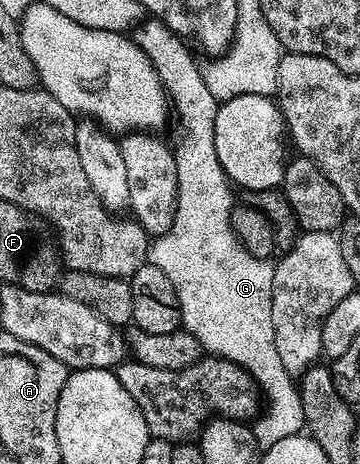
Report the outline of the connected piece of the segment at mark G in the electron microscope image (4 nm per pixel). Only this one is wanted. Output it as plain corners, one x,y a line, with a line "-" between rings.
155,16
140,21
133,30
133,41
150,56
183,124
183,139
174,147
177,212
173,228
150,243
149,262
161,268
169,284
173,284
183,317
182,329
197,336
204,351
229,358
254,375
265,395
266,405
267,402
271,405
253,422
255,442
266,448
277,444
277,440
300,433
305,426
296,381
285,372
285,364
281,364
281,356
277,356
271,311
275,268
268,259
258,258
247,251
233,232
233,186
222,168
214,144
214,122
221,102
209,92
209,88
205,88
200,63
195,63
186,44
174,33
176,31
167,22

